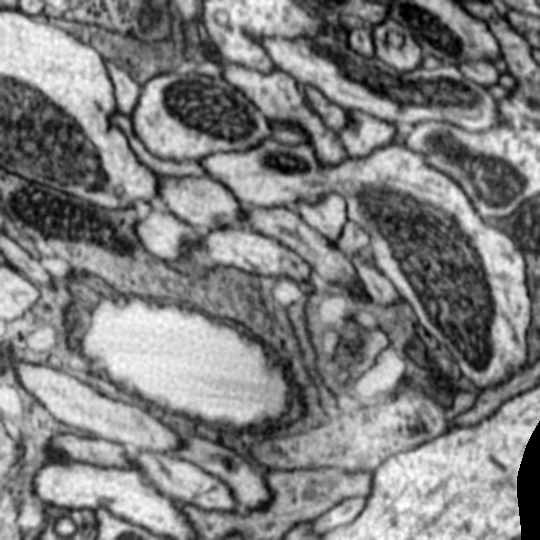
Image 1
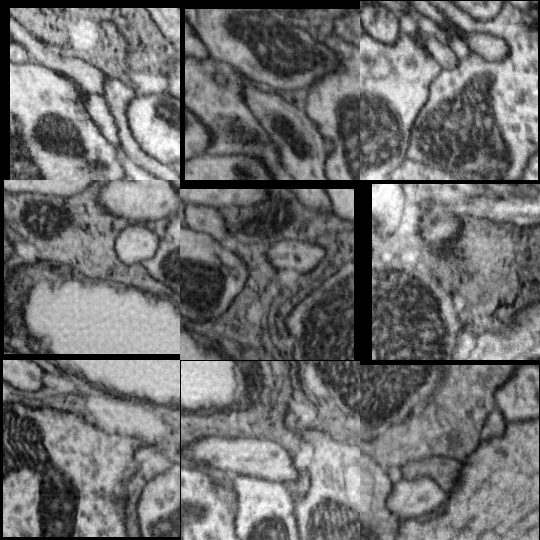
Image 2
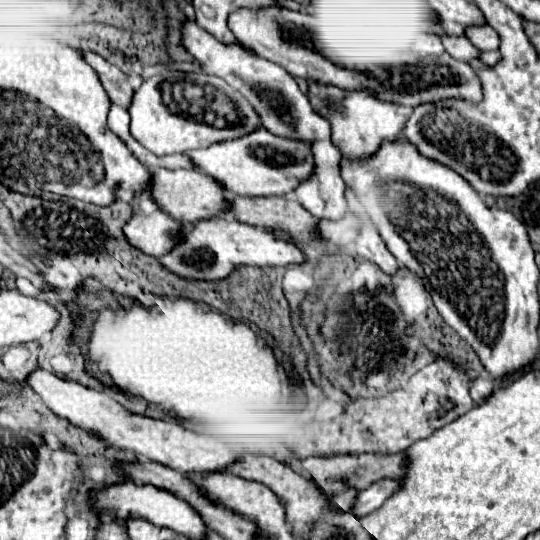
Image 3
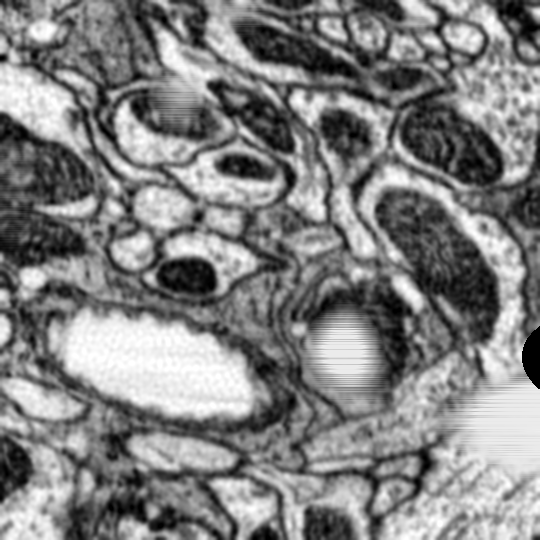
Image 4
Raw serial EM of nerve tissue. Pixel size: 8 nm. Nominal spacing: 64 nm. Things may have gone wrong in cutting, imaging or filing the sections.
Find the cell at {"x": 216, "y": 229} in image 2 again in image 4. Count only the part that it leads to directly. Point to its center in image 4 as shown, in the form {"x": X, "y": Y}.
{"x": 231, "y": 222}

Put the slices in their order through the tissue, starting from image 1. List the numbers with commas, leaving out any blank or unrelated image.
1, 3, 4, 2

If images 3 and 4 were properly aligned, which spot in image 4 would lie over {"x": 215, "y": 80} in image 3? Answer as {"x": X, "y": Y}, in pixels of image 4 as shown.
{"x": 200, "y": 93}

